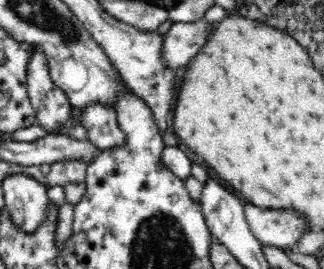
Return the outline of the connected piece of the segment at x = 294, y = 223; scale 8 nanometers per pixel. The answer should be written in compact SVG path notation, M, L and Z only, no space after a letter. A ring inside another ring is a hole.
M250 201L244 204L244 208L247 224L261 244L282 250L286 247L298 248L298 240L306 230L301 216L287 210L269 212Z

